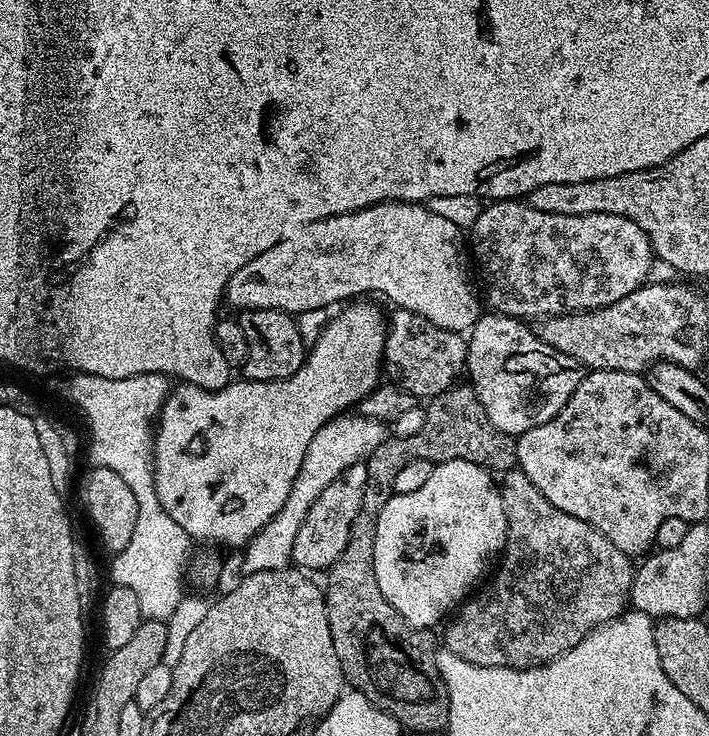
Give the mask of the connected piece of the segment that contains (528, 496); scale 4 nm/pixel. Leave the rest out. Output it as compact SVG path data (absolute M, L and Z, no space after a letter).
M513 470L503 473L498 487L508 533L495 569L496 577L495 572L491 577L492 589L485 600L477 604L465 603L456 614L460 616L453 615L447 621L448 629L444 632L444 640L442 636L442 644L447 651L474 666L513 668L521 672L549 664L563 652L578 646L578 642L585 640L595 628L618 619L632 598L634 564L630 557L618 550L618 546L614 546L614 542L610 542L610 538L606 538L606 534L590 526L590 522L582 522L582 518L574 518L574 514L558 510L558 506L554 506L554 502L550 502L550 498L546 498L546 494L542 494L542 490L538 490L524 472Z

